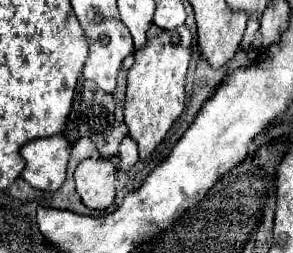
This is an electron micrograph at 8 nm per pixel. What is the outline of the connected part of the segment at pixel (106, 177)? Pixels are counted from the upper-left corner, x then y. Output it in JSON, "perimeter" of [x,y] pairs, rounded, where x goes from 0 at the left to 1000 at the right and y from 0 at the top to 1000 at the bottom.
{"perimeter":[[[348,621],[287,628],[259,676],[259,755],[307,826],[362,826],[396,787],[396,660]]]}

